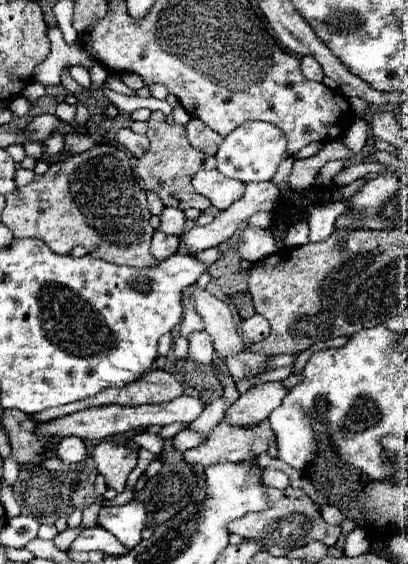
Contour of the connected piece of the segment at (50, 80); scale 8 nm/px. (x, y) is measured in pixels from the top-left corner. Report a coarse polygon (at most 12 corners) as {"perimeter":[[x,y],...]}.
{"perimeter":[[46,26],[50,52],[34,70],[42,86],[58,86],[62,70],[94,58],[66,44],[60,28]]}

